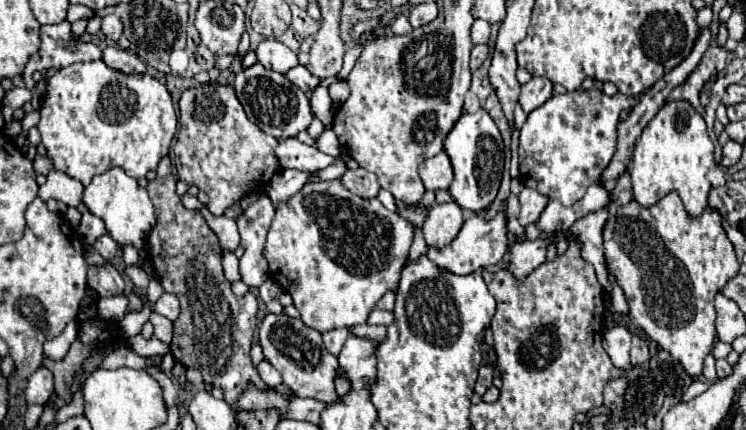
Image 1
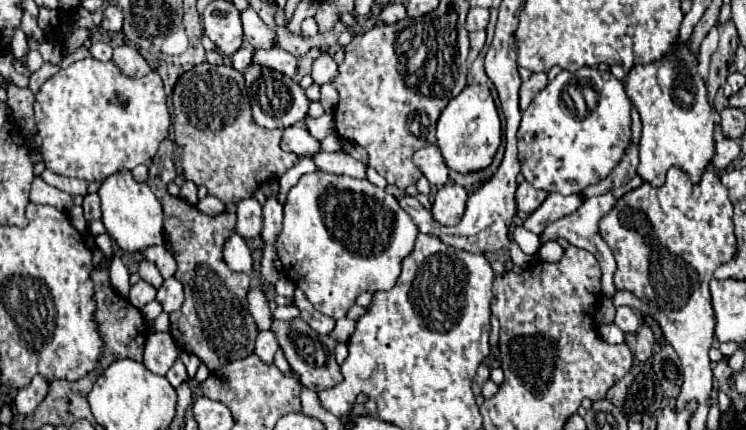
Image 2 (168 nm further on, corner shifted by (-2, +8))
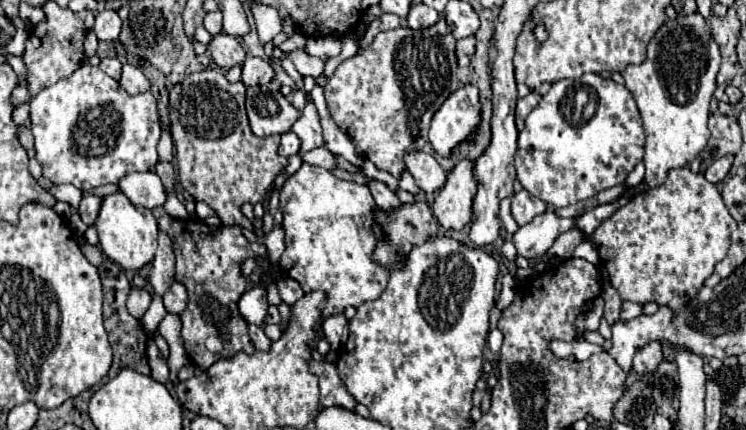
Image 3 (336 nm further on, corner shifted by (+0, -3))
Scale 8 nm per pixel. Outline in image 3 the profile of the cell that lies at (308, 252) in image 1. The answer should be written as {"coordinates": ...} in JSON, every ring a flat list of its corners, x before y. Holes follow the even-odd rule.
{"coordinates":[[302,163,302,167,294,175,290,175,280,189,280,207,284,209,282,229,286,233,286,251,282,255,280,265,284,273,296,279,306,293,328,293,322,317,344,313,348,305,358,307,364,301,378,299,378,295,386,289,390,271,386,271,384,267,374,267,374,261,370,259,374,251,374,227,370,227,370,207,376,207,376,203,370,191,366,191,366,185,342,181,322,167]]}

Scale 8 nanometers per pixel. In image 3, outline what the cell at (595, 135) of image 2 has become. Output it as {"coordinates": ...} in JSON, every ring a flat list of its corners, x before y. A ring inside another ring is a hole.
{"coordinates":[[586,73,580,79,562,79,540,99,518,135,518,181,532,197,542,199,550,207,566,207,624,183,628,173,644,159,644,141,640,111,624,85,594,73],[576,83,584,85,592,103,596,103,594,115,582,125,578,123,580,117,574,117,572,105]]}

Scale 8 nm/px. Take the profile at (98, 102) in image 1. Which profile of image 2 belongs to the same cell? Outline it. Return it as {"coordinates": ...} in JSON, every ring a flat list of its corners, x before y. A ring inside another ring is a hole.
{"coordinates":[[84,58,72,62,54,74,38,92,34,102,36,126,42,136,42,156,46,168,64,174,68,178,82,178,86,182,104,180,120,170,132,170,154,158,162,140,168,138,170,112,162,78,156,72,148,72,142,78,126,76,114,62,102,62,96,58]]}

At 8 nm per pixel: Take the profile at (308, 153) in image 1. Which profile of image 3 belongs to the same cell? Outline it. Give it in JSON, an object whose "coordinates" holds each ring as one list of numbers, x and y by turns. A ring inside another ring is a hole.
{"coordinates":[[288,131,288,133,282,135,282,141,280,141,280,155,292,157,292,155,296,155,296,153,300,151,300,145,302,145,302,143,300,143,298,135,292,133,292,131]]}

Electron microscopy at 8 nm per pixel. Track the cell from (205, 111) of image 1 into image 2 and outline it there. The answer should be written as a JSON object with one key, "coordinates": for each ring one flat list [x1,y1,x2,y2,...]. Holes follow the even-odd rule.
{"coordinates":[[208,62,198,64,196,68,184,72,172,92,174,104,174,142,180,152,180,162,184,178,196,186,206,186,208,194,220,198,224,204,236,204,242,198,248,198,266,182,278,180,286,170,298,164,298,156,284,152,280,148,282,130,260,128,252,120,250,100,244,86,244,76,232,66,210,66]]}

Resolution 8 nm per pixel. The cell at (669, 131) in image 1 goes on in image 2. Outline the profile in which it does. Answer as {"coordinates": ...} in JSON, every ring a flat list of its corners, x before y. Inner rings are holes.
{"coordinates":[[682,46,676,52,666,52,656,64,636,66,628,74,626,92,642,118,638,176,654,188,664,184,670,166,680,168,688,174,690,182,698,184,716,156,714,118,706,98,704,80,696,74,696,64,696,56,688,46]]}

